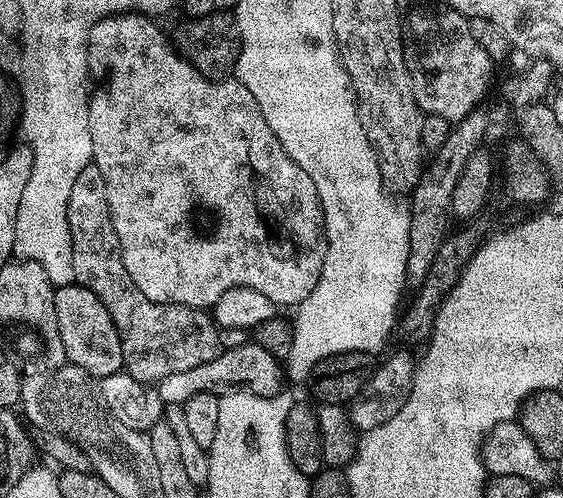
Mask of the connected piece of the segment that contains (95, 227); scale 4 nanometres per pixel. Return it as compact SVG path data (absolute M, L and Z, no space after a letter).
M94 163L77 174L73 190L69 190L67 221L73 246L75 283L93 290L93 294L105 302L105 310L109 310L117 343L121 346L122 367L130 376L137 378L137 382L155 386L177 370L193 370L193 366L213 362L213 358L219 356L221 329L210 311L153 302L145 298L145 294L137 290L133 278L129 278L129 270L125 270L125 262L119 257L117 230L113 230L105 198L105 178L101 178L101 170L97 170Z

